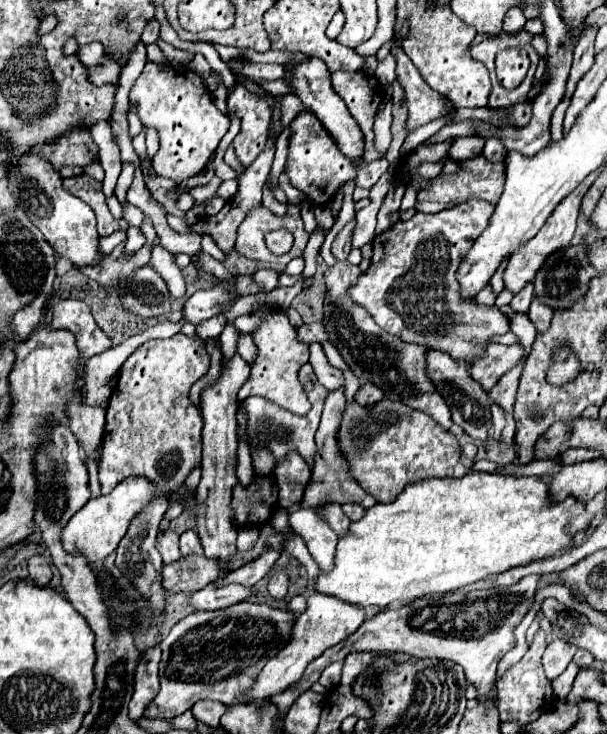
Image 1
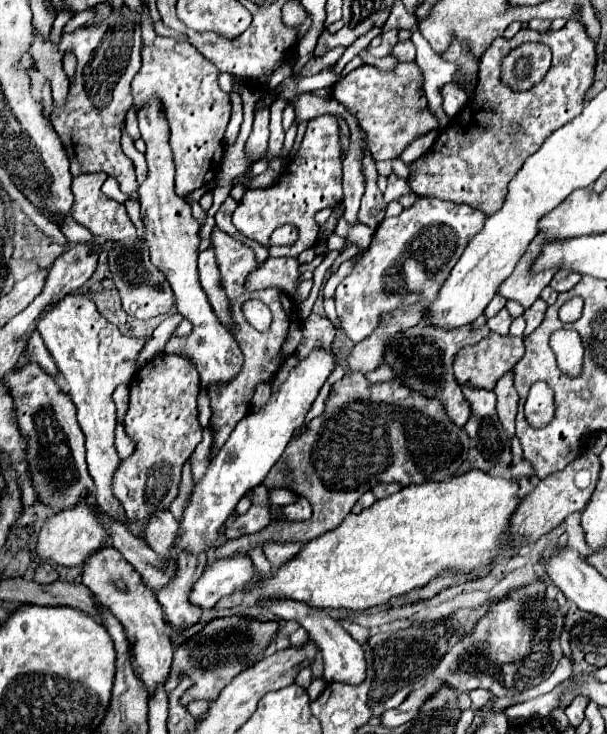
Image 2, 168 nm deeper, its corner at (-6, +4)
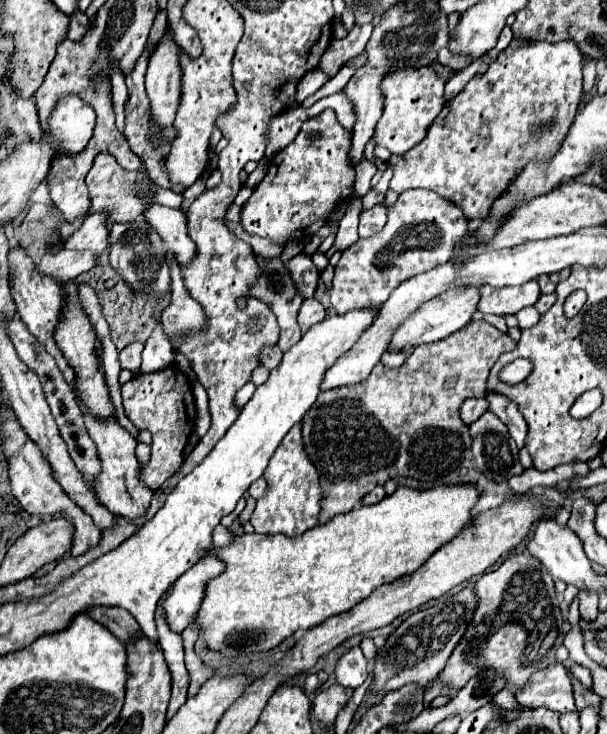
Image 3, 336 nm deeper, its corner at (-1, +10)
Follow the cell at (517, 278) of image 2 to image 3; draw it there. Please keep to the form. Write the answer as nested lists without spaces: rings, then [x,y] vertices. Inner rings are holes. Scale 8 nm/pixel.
[[[533,280],[521,288],[481,288],[479,310],[483,314],[517,314],[525,306],[533,306],[539,298],[539,284]]]

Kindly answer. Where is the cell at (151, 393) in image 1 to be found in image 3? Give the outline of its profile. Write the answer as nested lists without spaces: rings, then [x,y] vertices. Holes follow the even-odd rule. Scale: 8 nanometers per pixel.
[[[167,366],[151,374],[133,376],[127,384],[123,384],[121,392],[127,418],[137,424],[137,428],[149,430],[153,436],[149,462],[141,464],[141,480],[155,492],[181,468],[183,448],[195,428],[195,400],[191,392],[191,382],[179,368]]]

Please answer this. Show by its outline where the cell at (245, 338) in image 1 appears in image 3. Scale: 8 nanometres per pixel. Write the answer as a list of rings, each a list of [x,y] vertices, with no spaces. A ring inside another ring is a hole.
[[[151,204],[143,214],[141,214],[155,230],[157,234],[165,240],[169,254],[179,262],[179,264],[189,264],[193,258],[195,246],[193,240],[187,236],[187,218],[181,210]]]

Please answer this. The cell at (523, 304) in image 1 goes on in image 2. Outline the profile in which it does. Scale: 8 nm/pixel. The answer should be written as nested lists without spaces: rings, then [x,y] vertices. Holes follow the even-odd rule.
[[[538,298],[528,310],[524,310],[524,318],[526,318],[526,327],[524,330],[523,337],[530,336],[530,332],[532,330],[536,330],[538,324],[542,322],[542,318],[544,318],[544,314],[546,314],[546,308],[548,308],[548,304],[542,300],[542,298]]]

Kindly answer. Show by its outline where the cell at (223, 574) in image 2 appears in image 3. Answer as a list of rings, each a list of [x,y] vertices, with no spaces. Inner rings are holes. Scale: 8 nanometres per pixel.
[[[207,552],[205,558],[201,558],[193,568],[189,568],[189,572],[177,578],[169,598],[163,604],[171,630],[183,632],[197,618],[207,580],[213,580],[223,570],[225,562],[221,562],[215,552]]]

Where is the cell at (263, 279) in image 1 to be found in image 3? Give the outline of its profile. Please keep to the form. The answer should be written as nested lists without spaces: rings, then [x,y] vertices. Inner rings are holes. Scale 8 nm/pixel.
[[[355,200],[349,204],[343,220],[339,222],[339,230],[335,236],[335,244],[325,253],[329,259],[335,250],[345,250],[347,246],[351,246],[359,234],[357,234],[357,224],[359,224],[359,212],[361,212],[361,200]]]

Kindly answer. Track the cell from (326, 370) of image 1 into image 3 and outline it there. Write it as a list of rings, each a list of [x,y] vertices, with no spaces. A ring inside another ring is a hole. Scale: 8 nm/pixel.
[[[311,298],[311,300],[303,300],[301,308],[299,308],[299,326],[303,332],[307,332],[313,324],[319,324],[321,320],[325,320],[325,308],[319,300]]]

